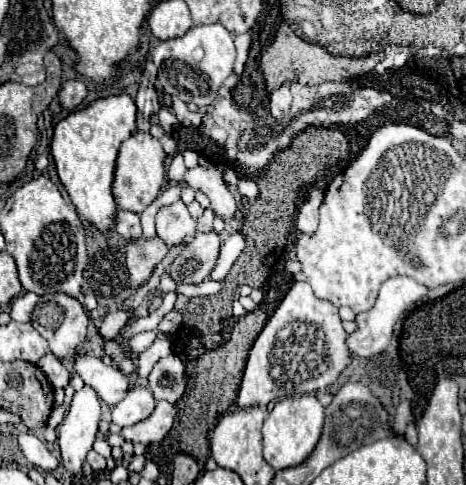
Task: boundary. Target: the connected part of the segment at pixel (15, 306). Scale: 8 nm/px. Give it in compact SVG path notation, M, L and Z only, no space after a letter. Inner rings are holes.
M24 293L20 297L16 297L12 301L12 307L10 307L10 317L14 321L22 321L22 323L28 323L32 313L34 313L34 307L38 305L40 297L36 293Z

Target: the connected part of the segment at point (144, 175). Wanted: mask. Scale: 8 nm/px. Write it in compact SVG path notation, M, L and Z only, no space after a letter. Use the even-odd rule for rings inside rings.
M136 131L122 143L116 165L116 179L114 179L114 197L120 209L142 213L158 197L162 183L166 179L164 157L166 153L160 141L152 137L148 131Z

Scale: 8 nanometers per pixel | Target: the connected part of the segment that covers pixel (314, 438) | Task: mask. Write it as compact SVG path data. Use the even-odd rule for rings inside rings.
M300 395L280 399L272 411L268 413L262 435L264 435L264 459L274 469L286 469L292 465L300 465L314 451L324 425L324 407L316 399L316 395Z

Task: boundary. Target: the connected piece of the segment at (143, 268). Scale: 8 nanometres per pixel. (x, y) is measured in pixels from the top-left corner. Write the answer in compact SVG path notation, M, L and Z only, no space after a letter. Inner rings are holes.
M144 237L130 241L126 249L130 287L144 285L150 279L154 267L164 259L166 253L168 253L168 247L160 237L154 237L152 241L146 241Z

